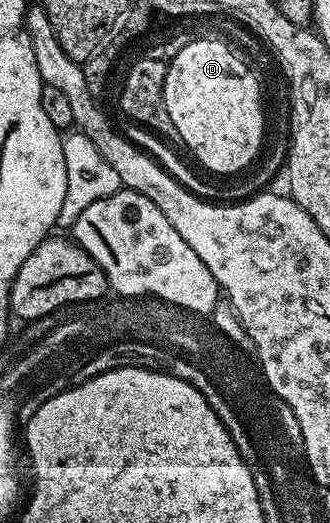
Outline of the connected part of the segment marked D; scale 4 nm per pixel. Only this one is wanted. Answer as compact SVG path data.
M194 37L189 44L184 45L179 53L175 54L173 59L168 61L166 69L166 83L163 85L163 101L166 102L167 114L171 119L173 125L179 131L181 143L184 146L189 146L189 151L206 167L209 171L214 171L214 176L228 177L237 171L243 170L251 160L256 157L261 151L261 143L265 139L267 130L267 122L265 123L265 111L261 108L261 87L257 84L257 79L253 76L253 71L228 47L225 43L220 43L217 39L201 39L201 37Z

